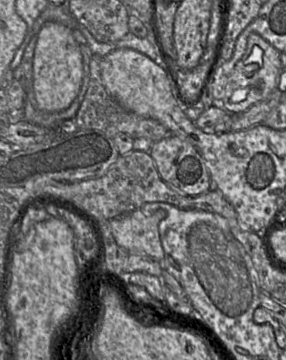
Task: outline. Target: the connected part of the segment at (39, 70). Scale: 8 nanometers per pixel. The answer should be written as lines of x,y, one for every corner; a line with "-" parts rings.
47,21
36,34
33,87
37,107
45,112
67,109
77,97
83,79
82,54
72,30
60,22

